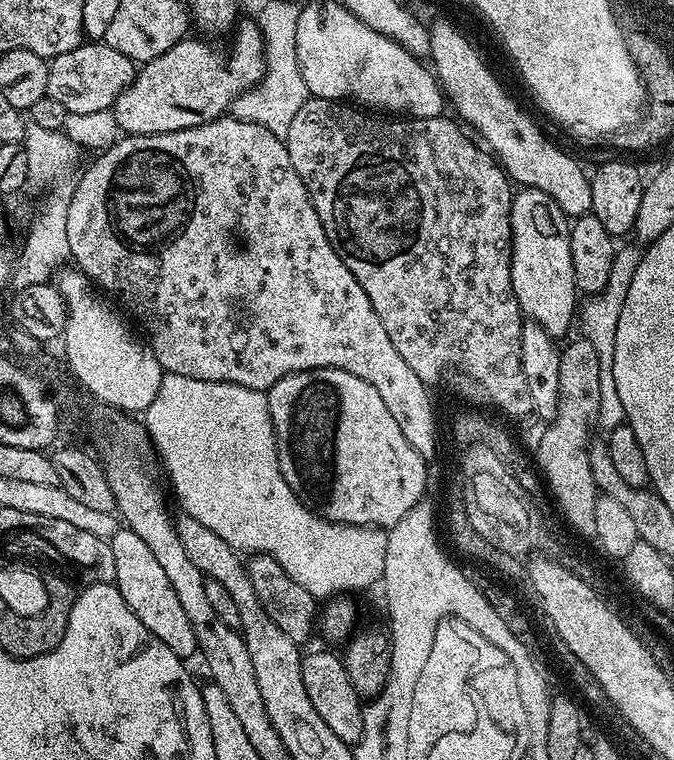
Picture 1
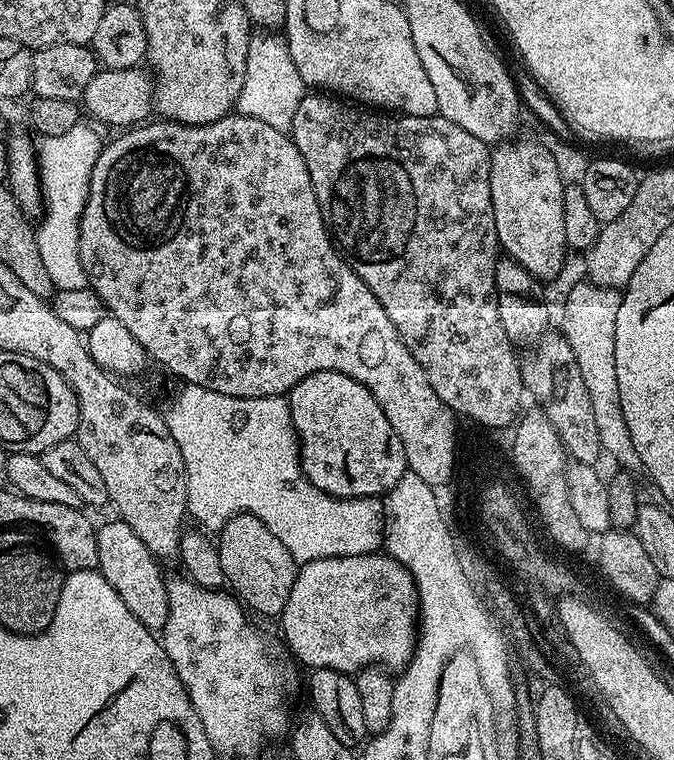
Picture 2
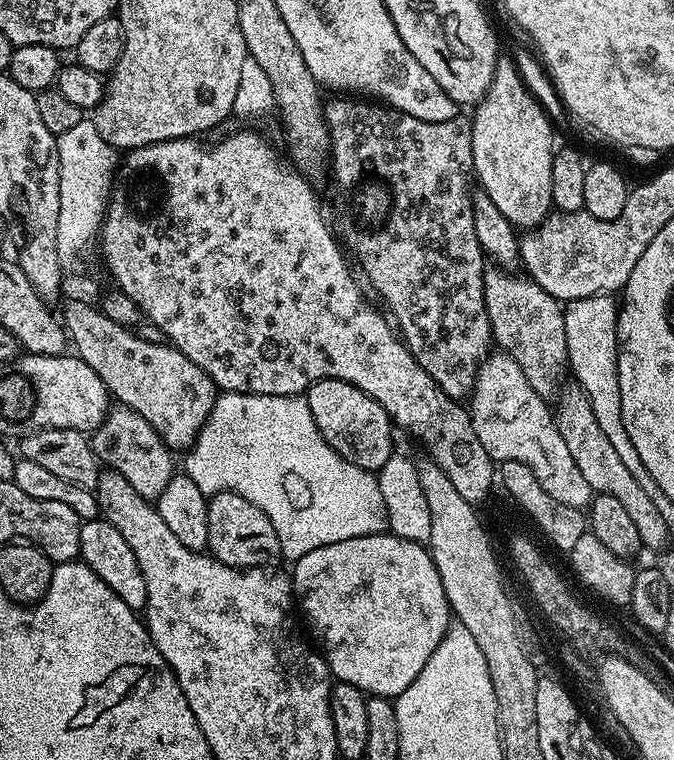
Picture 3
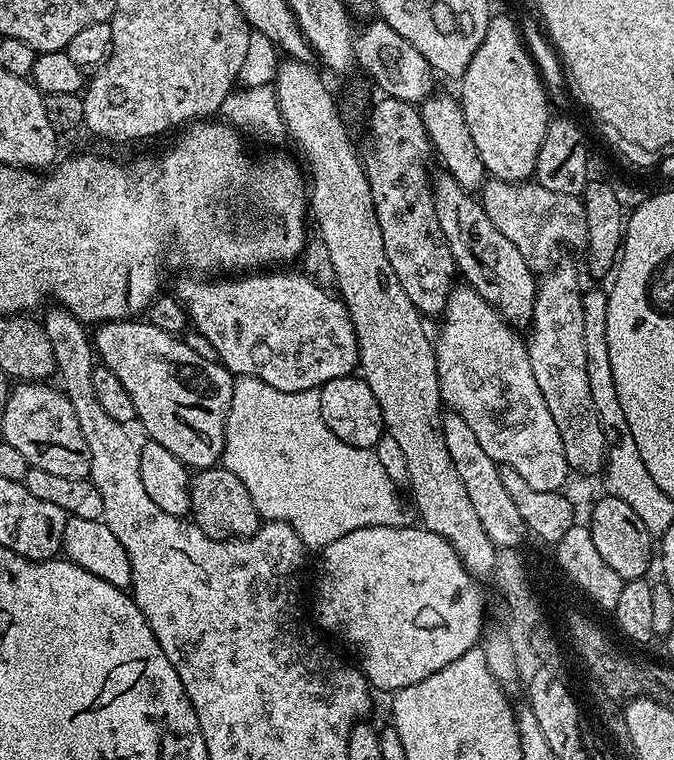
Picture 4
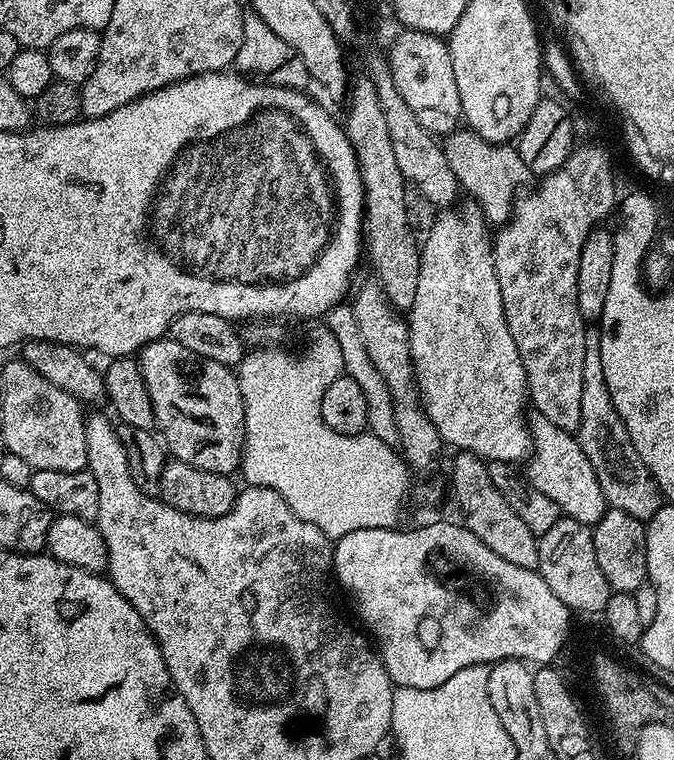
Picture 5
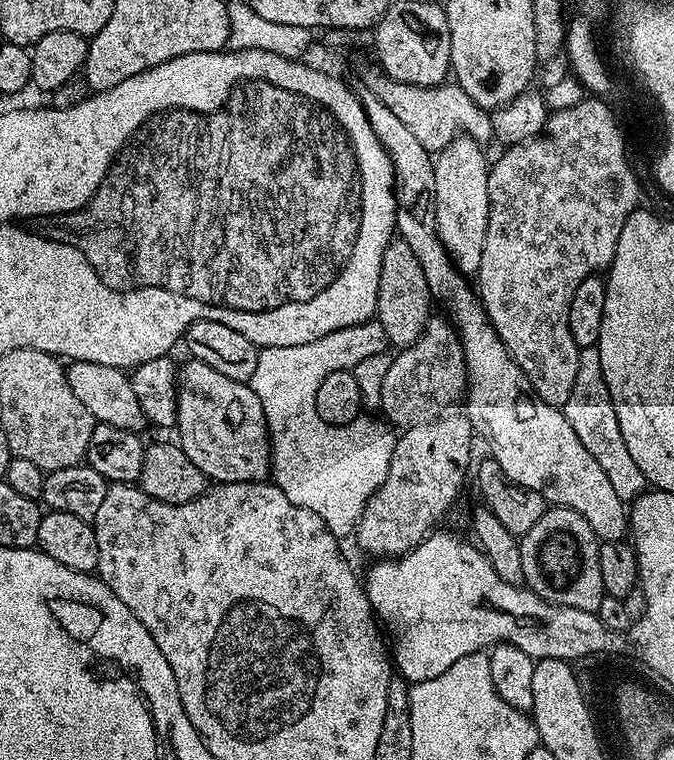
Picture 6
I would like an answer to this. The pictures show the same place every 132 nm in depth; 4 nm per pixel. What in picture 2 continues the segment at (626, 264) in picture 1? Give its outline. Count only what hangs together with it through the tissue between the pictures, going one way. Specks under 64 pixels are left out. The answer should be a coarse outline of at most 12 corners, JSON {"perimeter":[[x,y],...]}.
{"perimeter":[[574,285],[562,334],[586,381],[601,449],[644,467],[614,371],[621,293]]}

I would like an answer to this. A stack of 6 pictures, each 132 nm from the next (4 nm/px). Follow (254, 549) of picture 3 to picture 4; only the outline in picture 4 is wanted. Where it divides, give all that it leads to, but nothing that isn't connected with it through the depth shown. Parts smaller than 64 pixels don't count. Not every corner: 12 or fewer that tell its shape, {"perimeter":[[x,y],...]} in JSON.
{"perimeter":[[223,466],[188,481],[190,519],[215,540],[249,536],[262,517]]}

